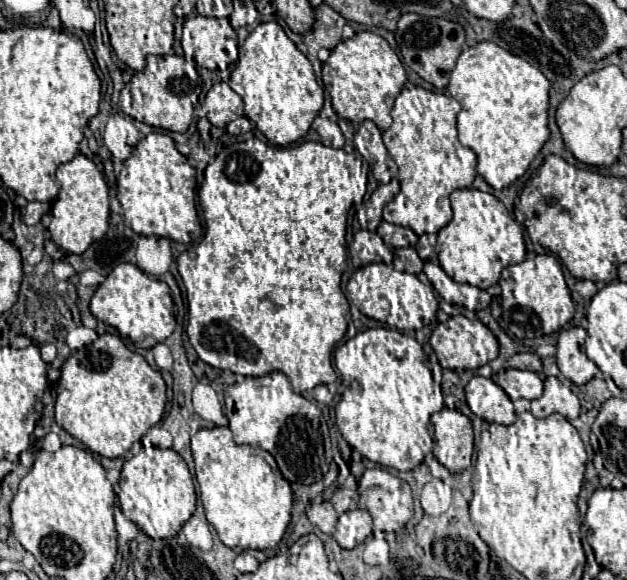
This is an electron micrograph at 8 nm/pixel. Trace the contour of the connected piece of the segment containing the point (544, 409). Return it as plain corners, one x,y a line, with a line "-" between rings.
546,377
544,379
544,395
540,399
532,401
530,413
536,419
544,419
544,417
548,417
552,413
560,413
568,421
572,421
572,419
576,419
580,415
580,401
556,377

